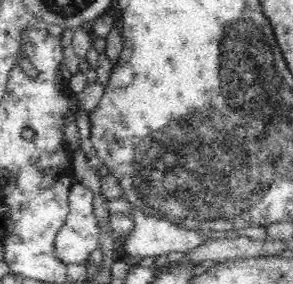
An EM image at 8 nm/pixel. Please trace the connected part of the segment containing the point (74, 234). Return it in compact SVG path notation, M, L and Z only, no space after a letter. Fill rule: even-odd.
M77 182L68 197L69 213L55 239L55 254L65 265L84 264L100 246L100 227L94 216L94 193Z

